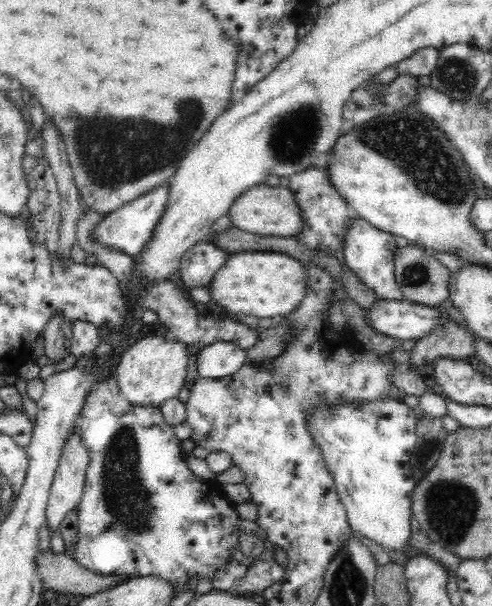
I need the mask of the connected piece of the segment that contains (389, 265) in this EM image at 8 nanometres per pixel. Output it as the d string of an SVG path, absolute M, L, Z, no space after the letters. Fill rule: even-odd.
M354 216L352 224L347 230L343 253L346 265L355 278L360 279L368 288L387 301L404 300L400 287L396 285L394 277L394 253L399 239L393 234L382 232L370 223Z

